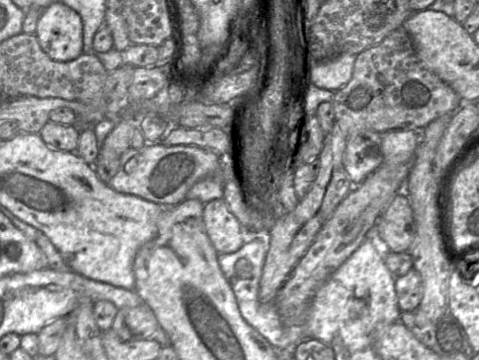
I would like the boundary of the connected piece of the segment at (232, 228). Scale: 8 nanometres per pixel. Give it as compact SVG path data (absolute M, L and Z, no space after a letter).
M216 199L204 205L203 222L219 255L238 251L248 240L248 231L242 227L223 199Z

